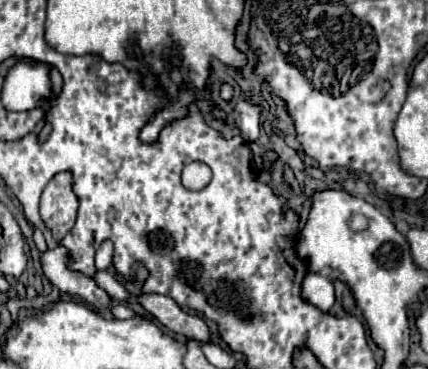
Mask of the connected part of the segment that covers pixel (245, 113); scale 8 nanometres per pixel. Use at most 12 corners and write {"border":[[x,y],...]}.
{"border":[[235,105],[237,127],[249,141],[259,137],[259,107]]}

